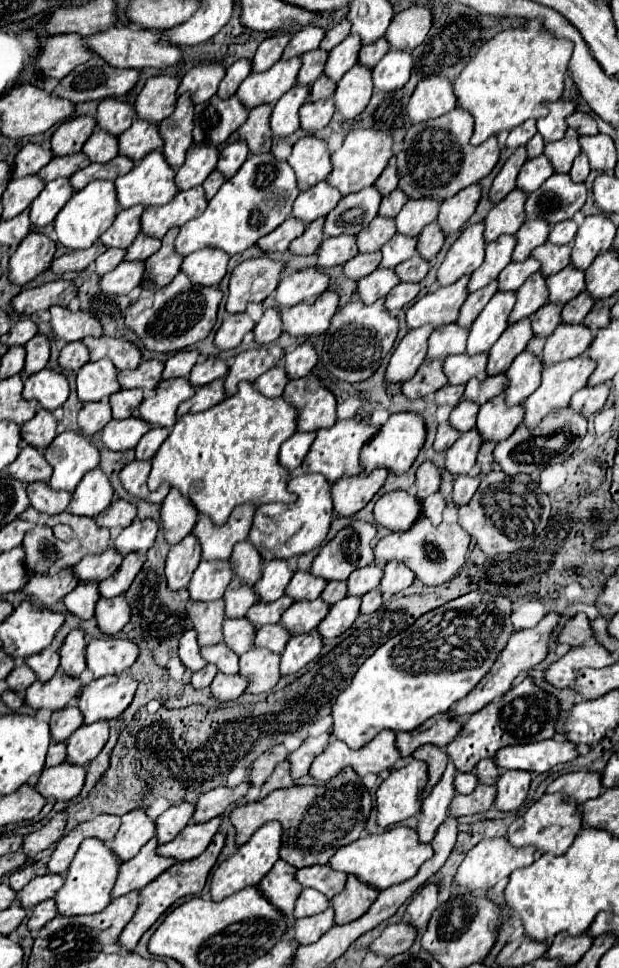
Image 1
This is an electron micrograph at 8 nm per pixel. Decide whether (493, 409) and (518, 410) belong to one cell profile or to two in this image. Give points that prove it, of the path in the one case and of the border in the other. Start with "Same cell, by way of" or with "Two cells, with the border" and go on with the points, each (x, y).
Same cell, by way of (506, 417)

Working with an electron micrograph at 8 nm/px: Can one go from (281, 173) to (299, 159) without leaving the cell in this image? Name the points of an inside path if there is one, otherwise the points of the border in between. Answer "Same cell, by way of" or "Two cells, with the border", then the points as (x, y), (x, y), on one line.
Two cells, with the border (287, 161), (288, 164), (290, 164), (290, 166), (294, 169), (295, 175), (298, 179), (298, 186), (300, 187), (301, 191)

